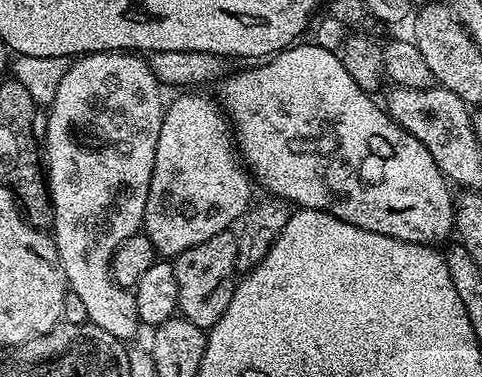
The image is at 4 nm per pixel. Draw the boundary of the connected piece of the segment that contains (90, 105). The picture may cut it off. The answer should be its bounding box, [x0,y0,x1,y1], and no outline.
[44,51,164,343]

